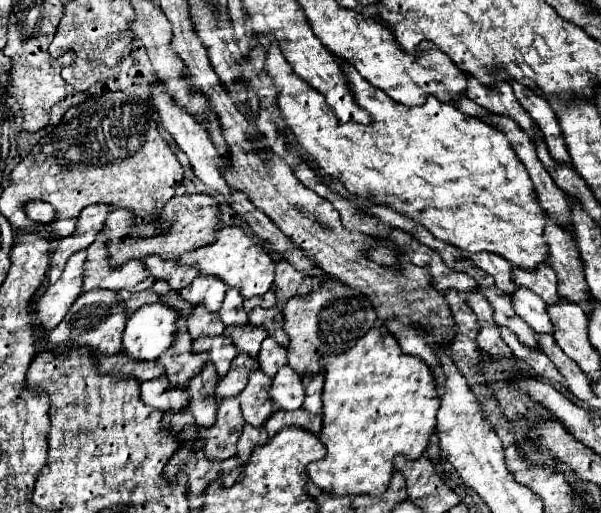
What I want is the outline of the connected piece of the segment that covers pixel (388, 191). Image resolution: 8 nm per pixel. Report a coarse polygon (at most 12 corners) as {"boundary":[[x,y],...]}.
{"boundary":[[276,42],[302,150],[460,250],[548,260],[546,212],[500,130],[400,106],[342,66],[340,124]]}

